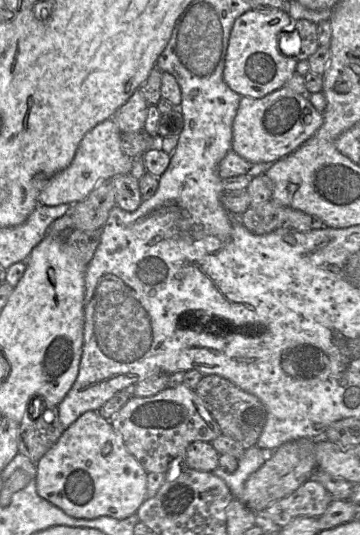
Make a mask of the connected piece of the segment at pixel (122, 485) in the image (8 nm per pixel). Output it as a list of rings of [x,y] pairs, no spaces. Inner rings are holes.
[[[87,411],[64,430],[59,440],[37,462],[36,488],[38,494],[79,519],[95,519],[108,516],[126,519],[137,513],[147,499],[147,471],[126,448],[122,436],[111,422],[98,411]]]

